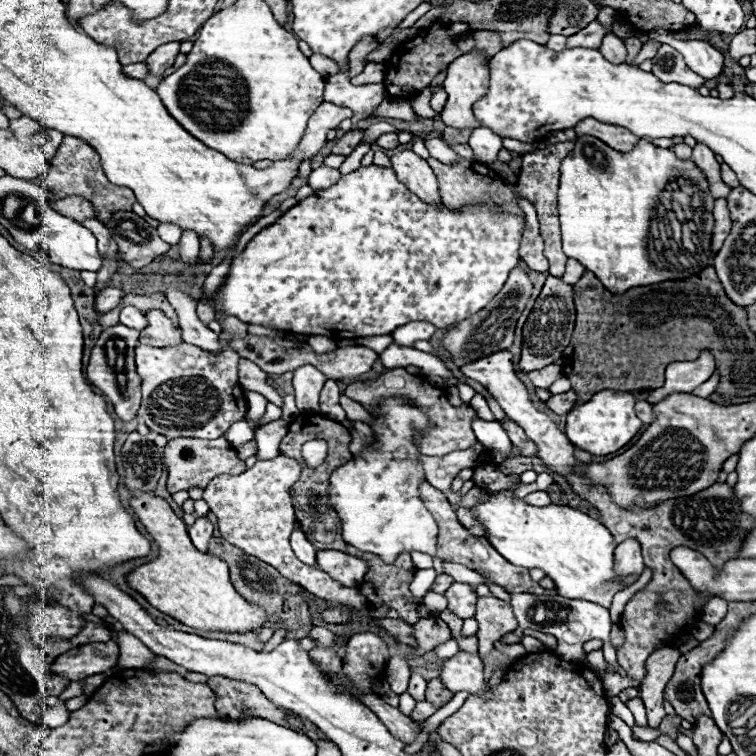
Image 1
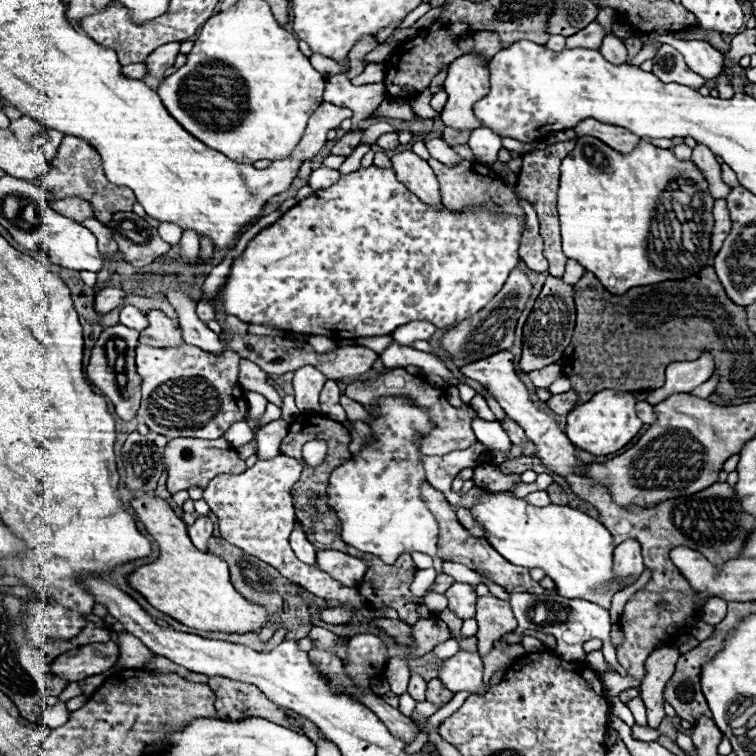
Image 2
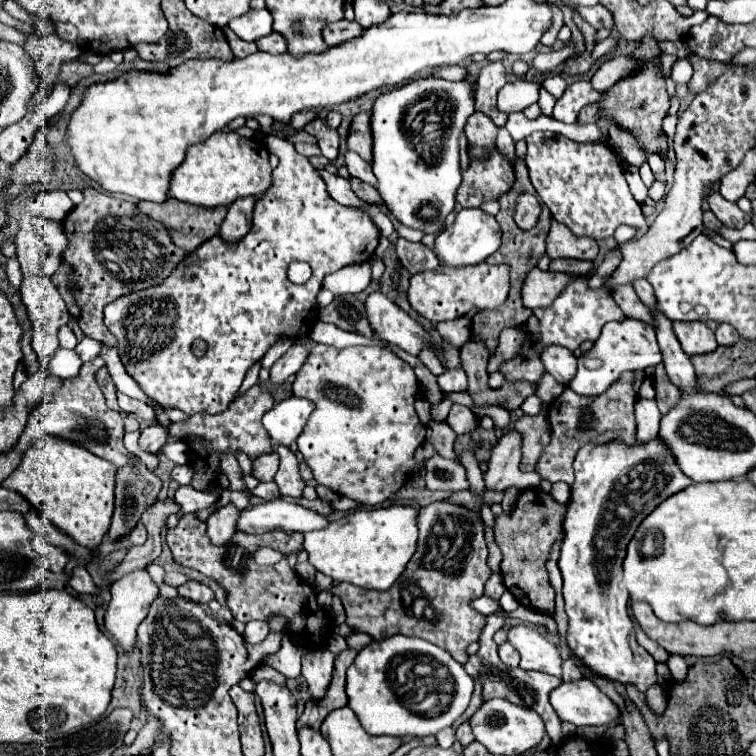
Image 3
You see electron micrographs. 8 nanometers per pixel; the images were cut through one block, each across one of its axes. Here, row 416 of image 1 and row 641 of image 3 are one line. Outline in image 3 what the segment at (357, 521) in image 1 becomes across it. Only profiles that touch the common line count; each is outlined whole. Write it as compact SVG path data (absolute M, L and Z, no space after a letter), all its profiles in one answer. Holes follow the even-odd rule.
M402 634L374 640L364 646L354 664L348 668L346 678L348 706L354 710L364 730L372 736L434 736L438 730L452 726L464 714L472 692L472 678L464 672L462 664L456 664L456 660L448 656L448 652L422 638L408 638ZM408 660L432 666L434 676L430 676L430 684L418 688L418 676L414 676L412 670L406 674L406 680L398 680L398 666Z

